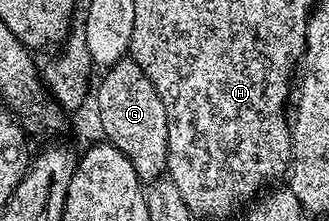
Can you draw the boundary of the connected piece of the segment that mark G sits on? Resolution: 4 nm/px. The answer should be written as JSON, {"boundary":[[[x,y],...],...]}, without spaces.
{"boundary":[[[129,56],[107,67],[103,74],[97,92],[96,89],[94,92],[94,103],[101,113],[105,139],[132,161],[141,180],[154,181],[167,171],[168,120],[164,102],[152,80]]]}

